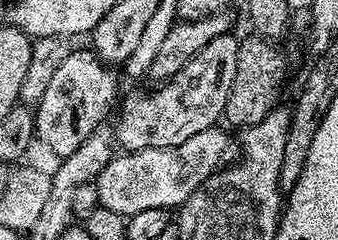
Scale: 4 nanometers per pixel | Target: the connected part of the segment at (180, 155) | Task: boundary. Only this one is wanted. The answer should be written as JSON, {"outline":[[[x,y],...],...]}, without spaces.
{"outline":[[[221,127],[199,131],[199,135],[191,135],[191,139],[175,147],[122,152],[103,167],[95,182],[101,200],[100,208],[122,213],[126,219],[151,207],[176,210],[211,174],[233,164],[238,156],[238,142],[231,134],[224,133]]]}

